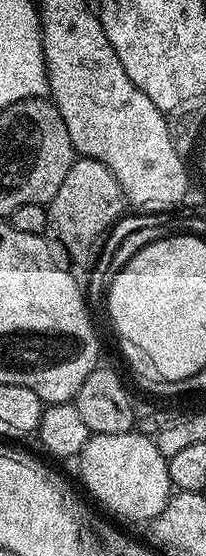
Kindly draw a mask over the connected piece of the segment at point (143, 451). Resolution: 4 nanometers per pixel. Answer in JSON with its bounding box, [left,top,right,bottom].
[77,429,173,524]

